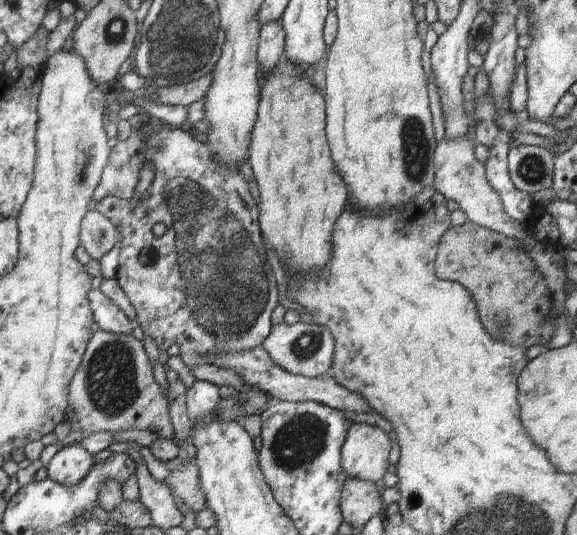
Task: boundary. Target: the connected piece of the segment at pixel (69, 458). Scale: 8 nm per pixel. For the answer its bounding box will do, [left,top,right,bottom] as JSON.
[46,445,94,485]

